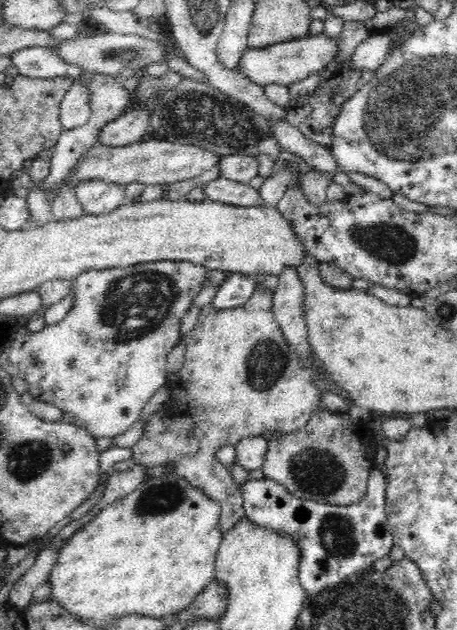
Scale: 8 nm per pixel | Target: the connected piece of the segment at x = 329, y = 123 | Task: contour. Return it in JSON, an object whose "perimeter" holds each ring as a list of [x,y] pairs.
{"perimeter":[[[336,59],[332,60],[323,70],[287,86],[289,101],[283,107],[285,119],[296,126],[310,141],[329,147],[333,140],[335,117],[339,116],[343,103],[358,91],[360,77],[360,70],[352,68],[351,60],[344,59],[342,63],[338,63]]]}

